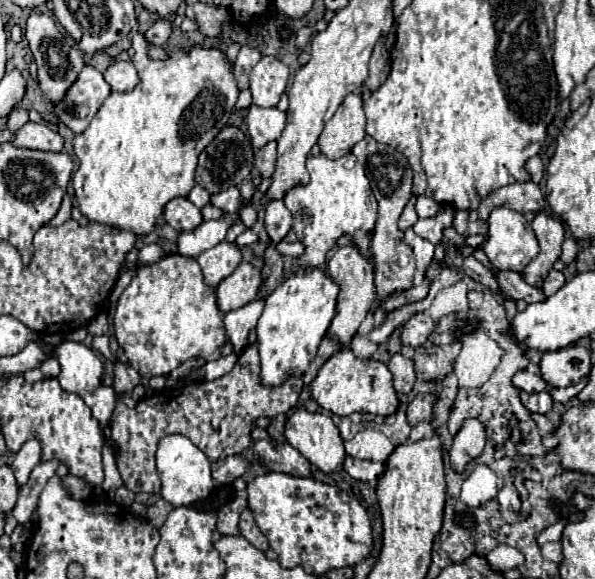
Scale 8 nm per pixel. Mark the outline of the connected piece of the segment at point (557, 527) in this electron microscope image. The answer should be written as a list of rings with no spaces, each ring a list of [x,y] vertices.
[[[560,519],[560,521],[556,521],[554,525],[546,527],[546,529],[540,533],[538,543],[544,545],[544,543],[548,543],[548,541],[560,541],[560,537],[562,537],[562,529],[564,529],[566,523],[568,523],[568,519]]]

